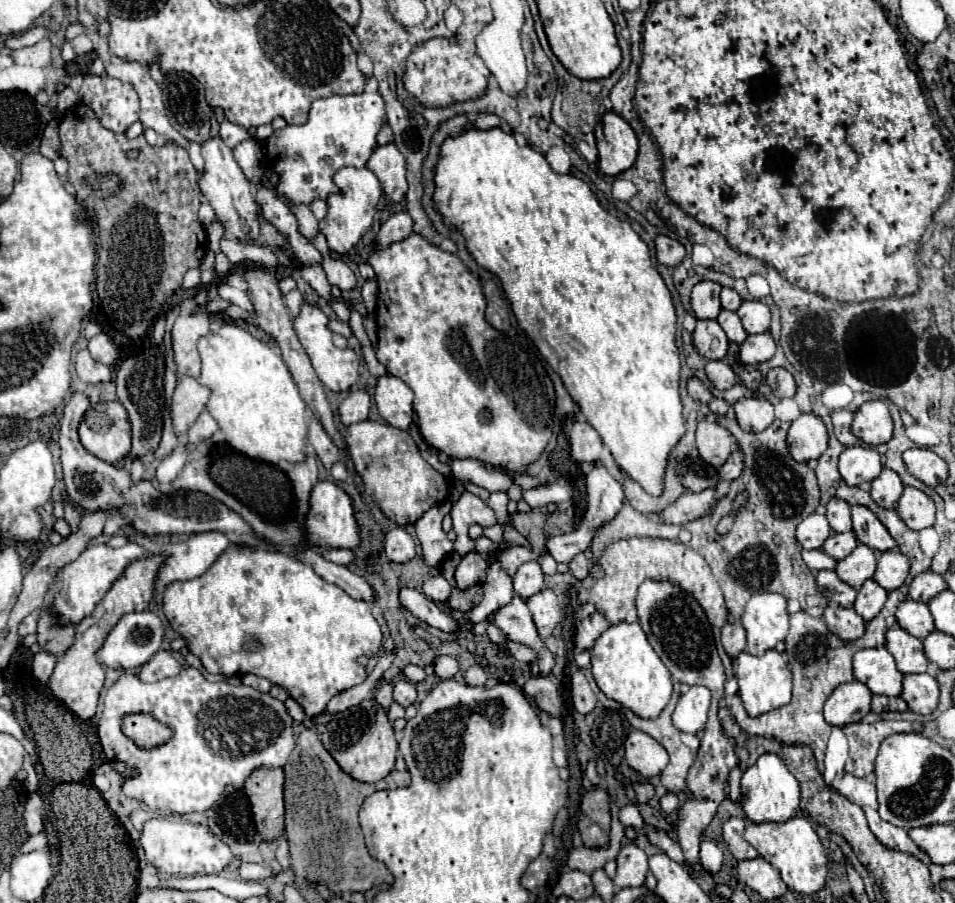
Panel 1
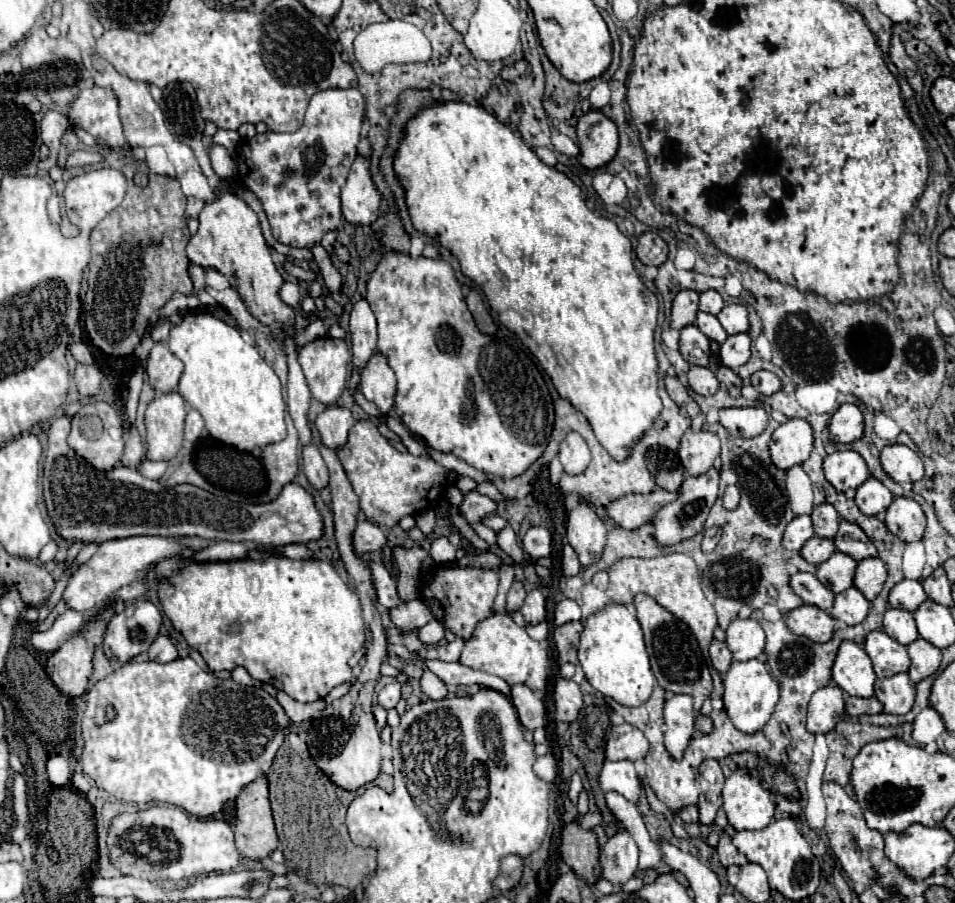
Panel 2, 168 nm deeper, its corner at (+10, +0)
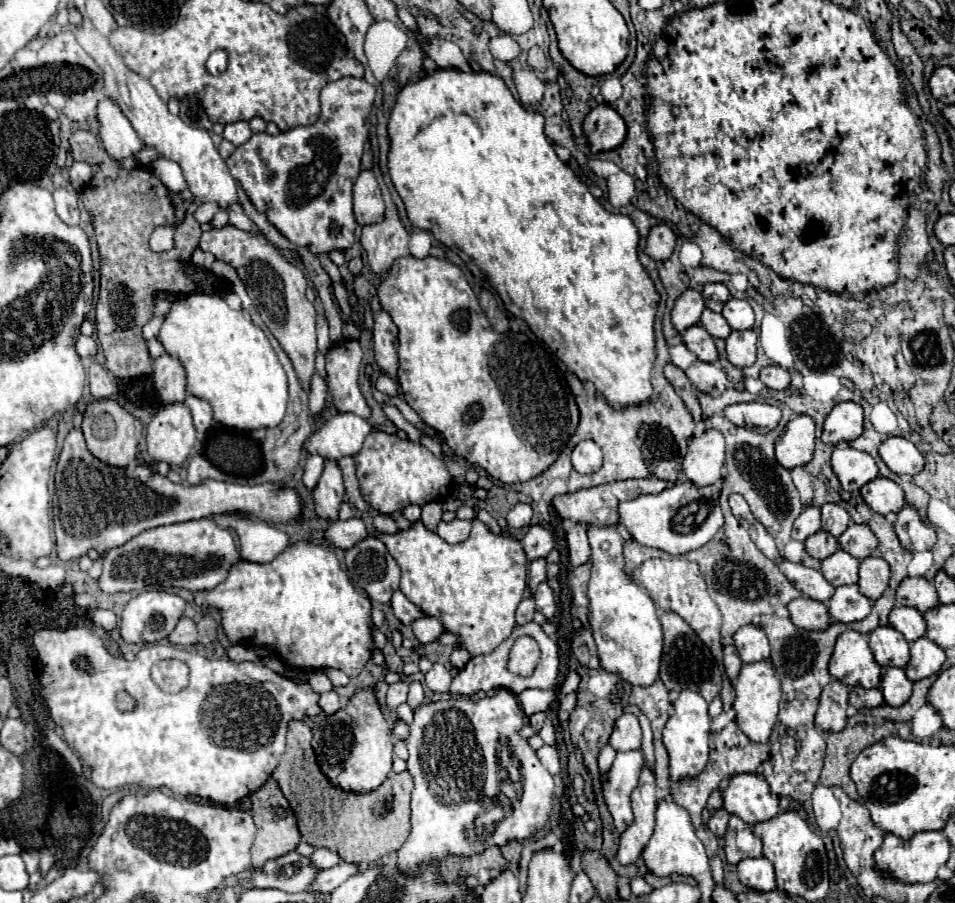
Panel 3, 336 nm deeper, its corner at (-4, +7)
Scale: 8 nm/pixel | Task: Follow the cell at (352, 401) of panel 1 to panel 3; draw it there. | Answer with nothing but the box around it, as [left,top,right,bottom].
[306,413,370,459]

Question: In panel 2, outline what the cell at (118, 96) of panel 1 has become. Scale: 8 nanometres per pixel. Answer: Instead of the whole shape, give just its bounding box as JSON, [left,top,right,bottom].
[68,86,126,150]

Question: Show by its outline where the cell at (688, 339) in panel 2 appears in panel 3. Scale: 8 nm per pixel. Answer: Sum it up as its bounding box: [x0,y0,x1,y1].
[682,325,718,363]

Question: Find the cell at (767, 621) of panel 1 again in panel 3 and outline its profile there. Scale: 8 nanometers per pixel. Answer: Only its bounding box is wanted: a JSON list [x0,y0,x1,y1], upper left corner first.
[734,625,770,663]

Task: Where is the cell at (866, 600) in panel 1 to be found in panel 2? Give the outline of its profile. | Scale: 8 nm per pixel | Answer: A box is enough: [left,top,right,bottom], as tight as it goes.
[830,588,870,626]

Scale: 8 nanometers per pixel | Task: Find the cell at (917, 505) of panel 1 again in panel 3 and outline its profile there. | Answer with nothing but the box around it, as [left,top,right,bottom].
[894,503,936,553]

